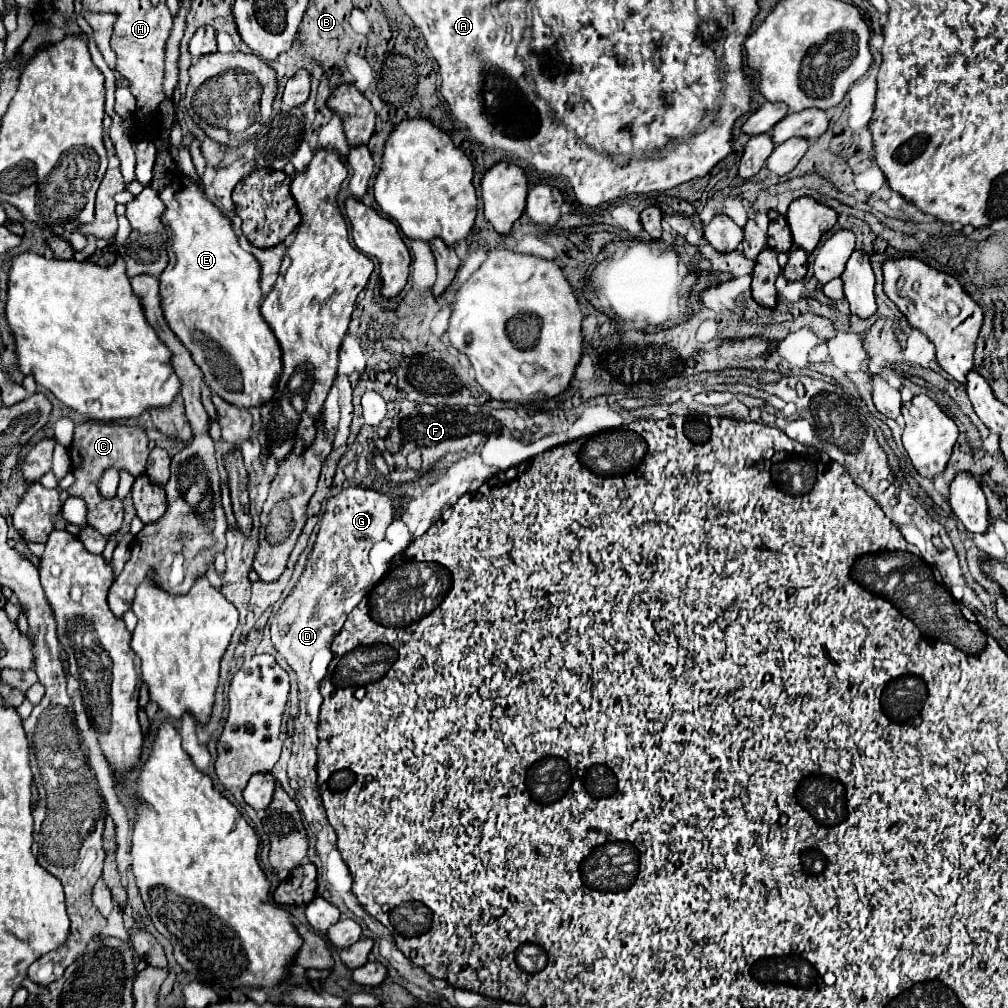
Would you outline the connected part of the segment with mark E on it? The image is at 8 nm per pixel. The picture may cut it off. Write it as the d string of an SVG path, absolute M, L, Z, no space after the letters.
M176 174L172 182L160 192L160 200L166 210L160 220L168 228L172 242L172 256L166 270L160 274L160 304L164 318L176 338L188 348L192 360L204 374L204 382L220 398L240 408L260 406L264 400L274 396L276 384L282 374L282 350L270 326L260 316L260 266L258 260L244 252L232 232L230 220L200 188L200 182L190 180L186 174Z

